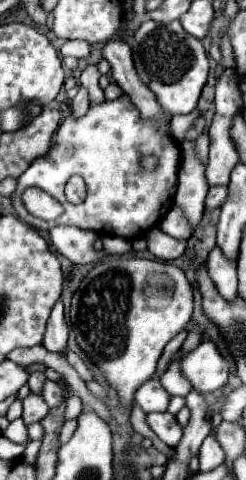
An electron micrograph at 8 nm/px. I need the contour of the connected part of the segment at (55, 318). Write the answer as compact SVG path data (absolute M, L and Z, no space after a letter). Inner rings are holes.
M58 300L48 318L48 326L46 326L42 344L50 352L62 352L66 348L66 340L68 340L68 326L64 320L64 304L62 304L62 300Z

